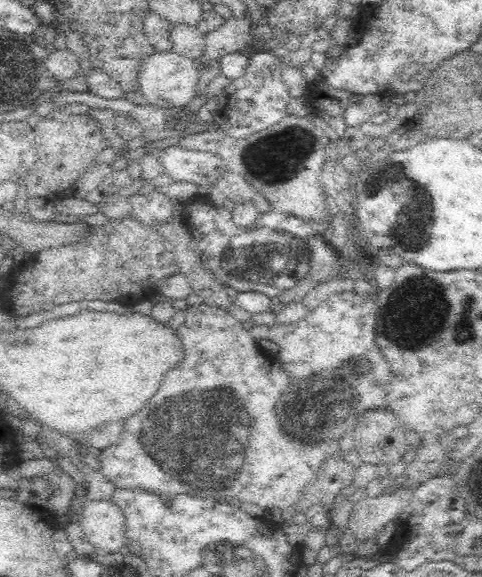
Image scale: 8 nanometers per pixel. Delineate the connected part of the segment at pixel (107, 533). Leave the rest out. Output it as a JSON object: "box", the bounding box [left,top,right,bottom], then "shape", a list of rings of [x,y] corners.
{"box":[81,499,127,553],"shape":[[[112,499],[82,504],[81,529],[85,538],[100,549],[100,553],[117,552],[127,543],[126,519]]]}

